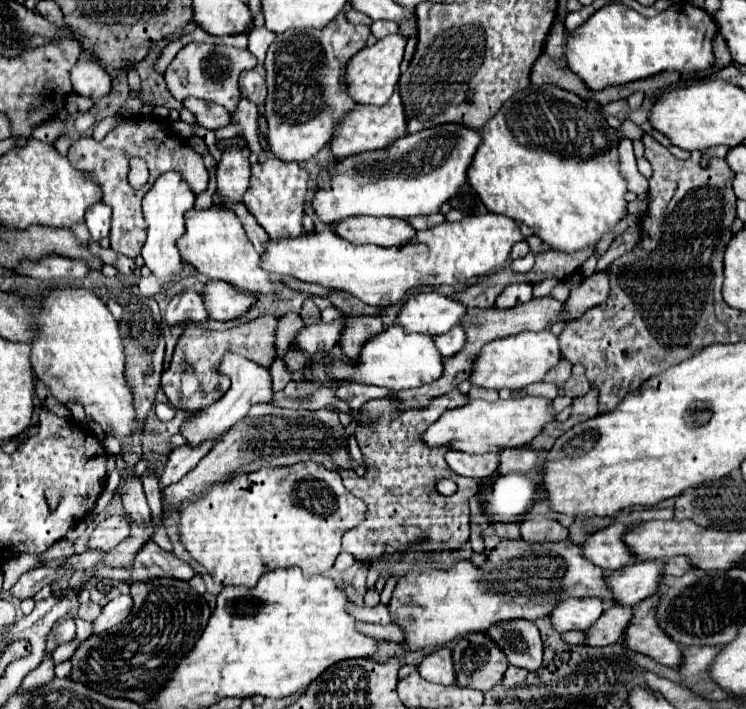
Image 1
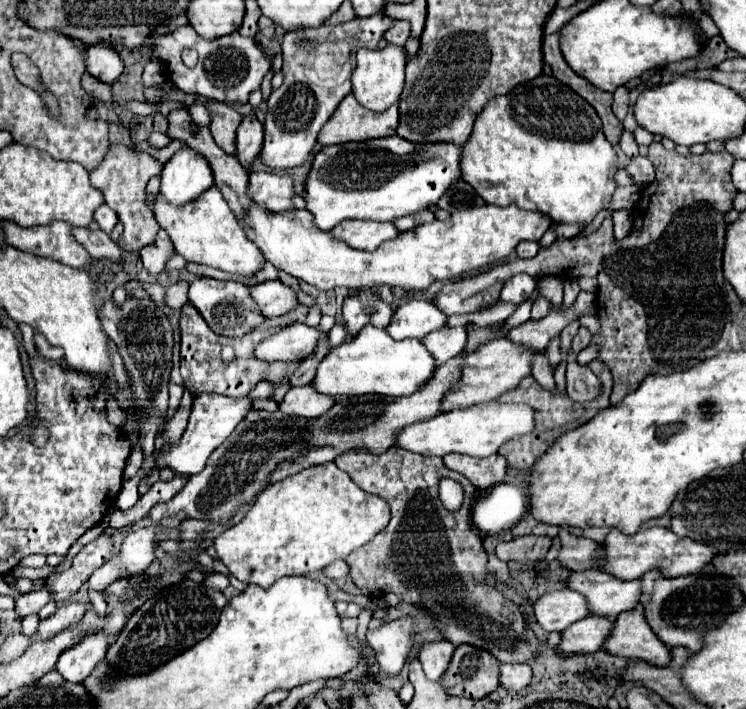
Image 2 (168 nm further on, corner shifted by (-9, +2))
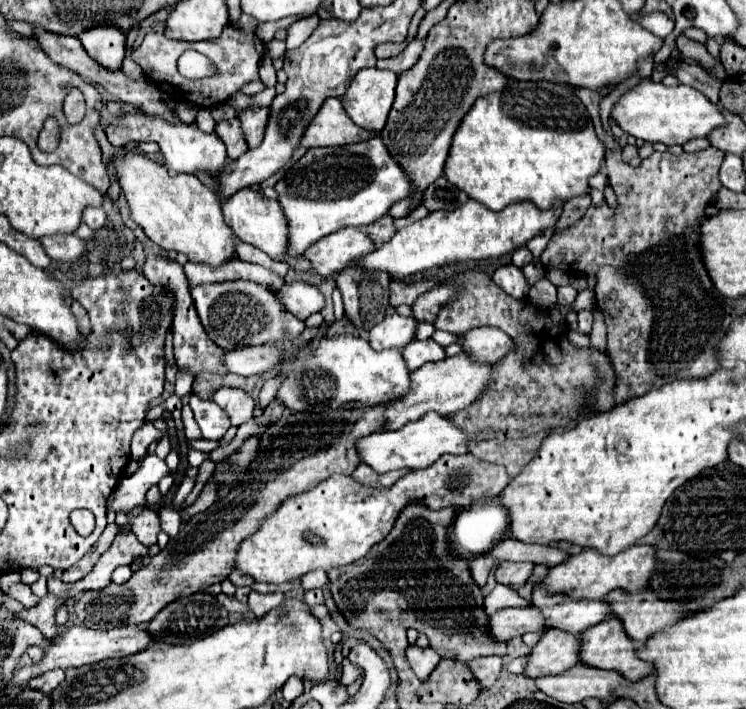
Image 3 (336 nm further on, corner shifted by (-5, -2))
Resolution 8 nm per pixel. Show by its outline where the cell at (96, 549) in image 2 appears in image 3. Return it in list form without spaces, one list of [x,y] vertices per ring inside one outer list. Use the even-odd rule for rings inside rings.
[[[48,594],[46,598],[40,600],[38,606],[30,608],[30,610],[22,610],[18,614],[14,614],[14,618],[20,618],[20,620],[26,620],[30,622],[32,626],[36,626],[46,638],[54,638],[58,634],[58,628],[56,628],[56,622],[54,622],[54,616],[56,616],[56,606],[58,602],[66,602],[64,598],[60,596],[54,596],[54,594]]]

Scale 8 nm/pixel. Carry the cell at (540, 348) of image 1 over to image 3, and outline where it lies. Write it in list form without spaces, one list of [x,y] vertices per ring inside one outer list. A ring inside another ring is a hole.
[[[456,354],[436,364],[424,364],[422,368],[410,374],[408,392],[404,392],[404,396],[400,396],[398,400],[386,404],[384,430],[398,430],[408,422],[418,420],[420,414],[430,410],[440,416],[446,416],[448,412],[456,412],[470,406],[480,396],[480,390],[484,388],[490,372],[492,372],[490,364],[476,364],[466,354]]]

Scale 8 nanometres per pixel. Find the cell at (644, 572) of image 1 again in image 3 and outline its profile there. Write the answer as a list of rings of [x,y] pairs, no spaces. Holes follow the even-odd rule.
[[[540,586],[534,588],[532,606],[540,608],[544,628],[560,628],[570,634],[582,634],[610,614],[610,606],[600,600],[572,600],[568,596],[548,596]]]

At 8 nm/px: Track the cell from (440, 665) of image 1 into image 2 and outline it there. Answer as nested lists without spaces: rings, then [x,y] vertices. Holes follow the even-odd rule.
[[[440,640],[440,642],[428,642],[424,644],[424,648],[420,650],[420,664],[424,668],[424,674],[430,680],[442,680],[442,676],[446,674],[452,654],[454,654],[454,644],[448,640]]]

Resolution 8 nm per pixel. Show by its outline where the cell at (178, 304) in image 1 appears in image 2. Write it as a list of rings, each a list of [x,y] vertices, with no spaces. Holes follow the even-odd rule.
[[[196,278],[190,284],[188,302],[202,314],[202,318],[212,328],[212,332],[222,334],[222,336],[244,336],[264,322],[264,318],[260,316],[256,308],[256,302],[248,296],[248,286],[240,282],[232,282],[232,280],[220,282],[214,278]]]

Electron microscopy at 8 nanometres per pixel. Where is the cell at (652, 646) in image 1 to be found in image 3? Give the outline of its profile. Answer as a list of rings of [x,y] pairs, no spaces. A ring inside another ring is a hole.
[[[606,618],[600,624],[588,628],[582,636],[580,636],[580,662],[592,668],[602,668],[602,670],[616,670],[618,674],[622,674],[624,678],[628,678],[630,682],[634,680],[642,680],[644,676],[652,674],[652,664],[648,662],[640,662],[638,656],[634,654],[634,642],[626,636],[626,632],[622,630],[622,622],[616,618]]]

